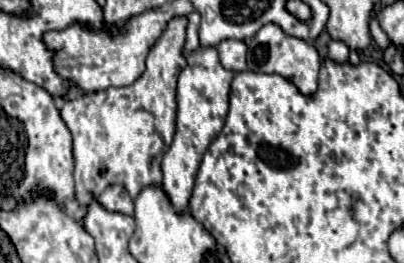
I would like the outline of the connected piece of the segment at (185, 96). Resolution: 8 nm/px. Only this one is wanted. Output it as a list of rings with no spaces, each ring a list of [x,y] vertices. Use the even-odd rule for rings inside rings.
[[[213,47],[195,49],[187,57],[187,65],[179,73],[177,85],[177,115],[175,115],[175,137],[171,147],[165,151],[161,159],[163,185],[161,189],[167,193],[173,209],[177,213],[189,211],[189,195],[195,185],[195,175],[201,165],[203,153],[211,145],[211,141],[219,135],[225,125],[225,117],[229,111],[229,85],[235,73],[223,69],[219,63],[217,51]]]

